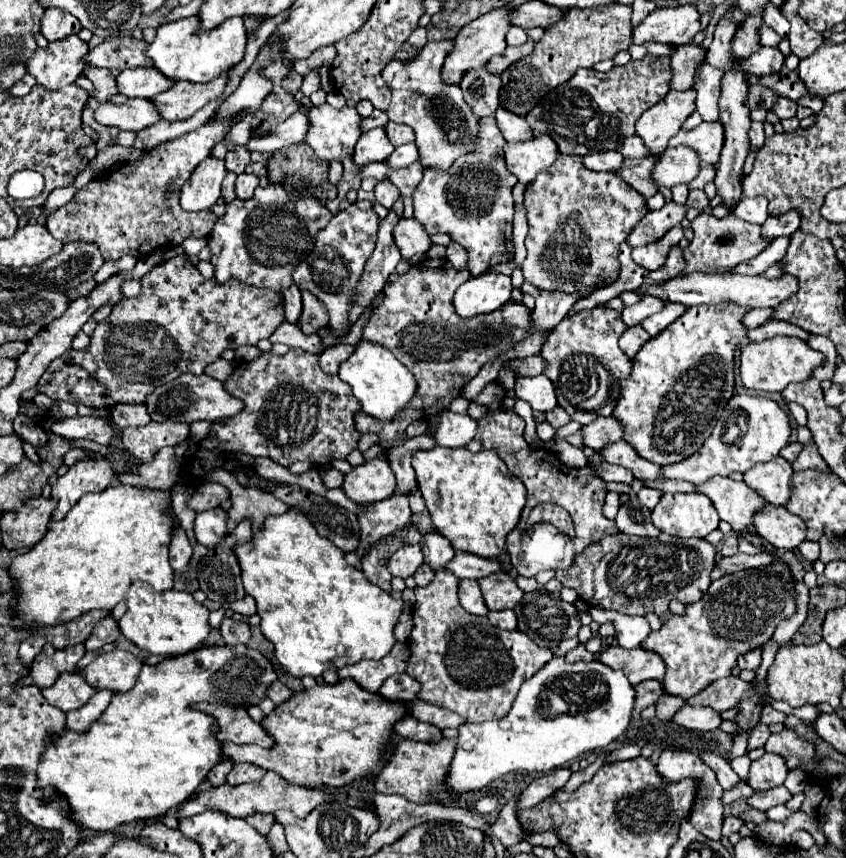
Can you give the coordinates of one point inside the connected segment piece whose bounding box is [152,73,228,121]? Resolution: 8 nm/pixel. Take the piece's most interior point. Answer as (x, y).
(182, 100)

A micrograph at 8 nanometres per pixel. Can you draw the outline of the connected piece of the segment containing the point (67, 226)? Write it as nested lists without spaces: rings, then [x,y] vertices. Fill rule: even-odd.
[[[212,117],[196,131],[156,145],[138,161],[114,165],[114,169],[92,179],[76,191],[70,203],[52,213],[46,219],[48,231],[62,243],[84,241],[98,245],[104,261],[116,261],[122,255],[142,259],[156,249],[180,245],[188,237],[208,237],[218,217],[210,209],[186,213],[178,203],[180,185],[190,179],[198,163],[210,157],[212,147],[228,135],[234,123],[236,119],[230,117]]]

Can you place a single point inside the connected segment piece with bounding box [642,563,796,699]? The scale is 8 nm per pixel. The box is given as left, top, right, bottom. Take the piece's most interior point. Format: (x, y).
(740, 611)

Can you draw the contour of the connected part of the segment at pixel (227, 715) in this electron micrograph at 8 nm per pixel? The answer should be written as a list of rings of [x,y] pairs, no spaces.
[[[196,703],[192,705],[198,711],[204,711],[212,715],[218,721],[218,733],[216,739],[220,743],[232,741],[232,743],[254,743],[260,747],[270,747],[274,741],[270,735],[262,729],[260,723],[252,721],[244,707],[228,707],[228,705],[210,705],[210,703]]]

